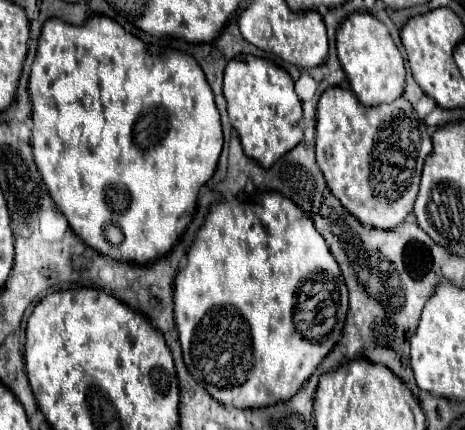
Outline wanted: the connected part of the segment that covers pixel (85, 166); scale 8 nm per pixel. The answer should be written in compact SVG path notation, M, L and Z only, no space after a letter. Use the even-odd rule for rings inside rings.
M92 14L82 26L68 24L60 18L50 18L44 28L38 42L38 52L32 64L30 80L28 80L28 96L32 102L32 150L34 150L34 162L42 174L42 180L54 198L60 212L66 216L70 228L96 252L102 256L108 256L112 260L120 262L138 262L146 264L152 262L164 254L168 254L174 246L174 242L180 238L188 222L192 220L194 208L196 208L196 196L202 184L206 184L218 164L220 152L222 152L222 126L220 126L220 114L214 106L214 94L212 88L202 72L202 68L192 60L192 56L180 54L176 50L168 54L148 54L148 46L134 34L126 32L118 22L110 20L102 14ZM108 224L116 224L124 232L124 240L118 246L112 246L104 238L104 228Z

